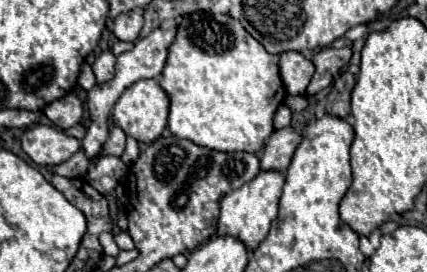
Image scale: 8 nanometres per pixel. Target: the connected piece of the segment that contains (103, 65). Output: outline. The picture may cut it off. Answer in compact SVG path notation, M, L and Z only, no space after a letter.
M104 50L104 52L98 54L96 62L92 64L92 70L96 74L98 84L102 84L106 80L112 80L112 76L114 76L114 62L116 62L116 56L110 50Z

